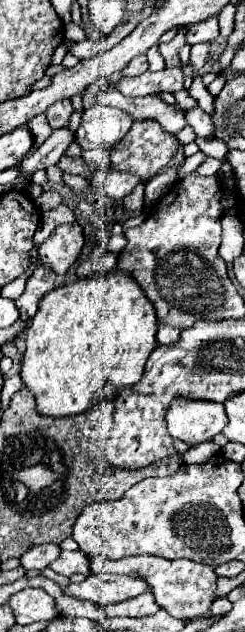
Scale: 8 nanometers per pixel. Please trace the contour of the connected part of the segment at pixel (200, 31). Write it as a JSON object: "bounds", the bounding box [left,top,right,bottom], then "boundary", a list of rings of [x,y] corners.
{"bounds":[188,16,218,44],"boundary":[[[212,16],[204,22],[192,24],[190,32],[188,32],[188,44],[196,44],[196,42],[212,42],[218,38],[218,16]]]}

